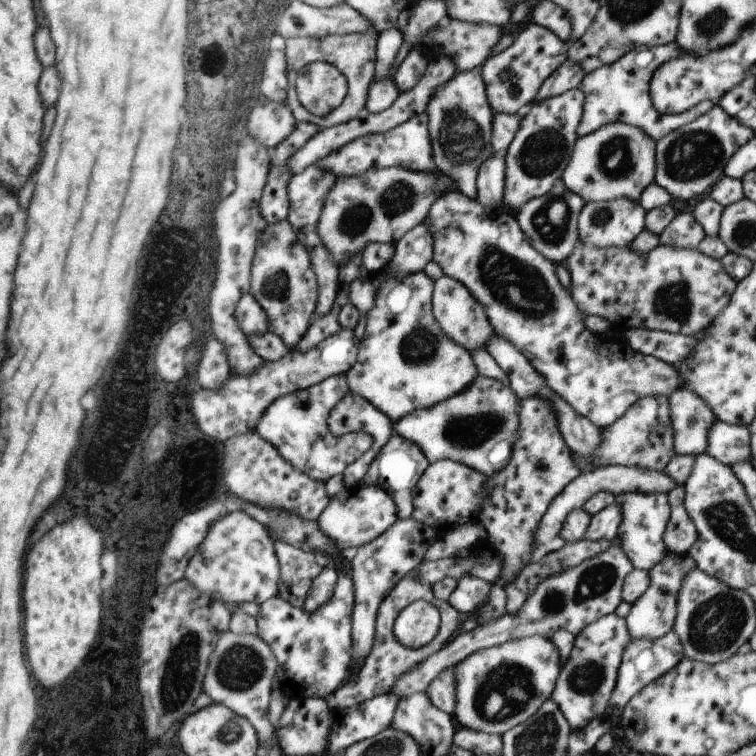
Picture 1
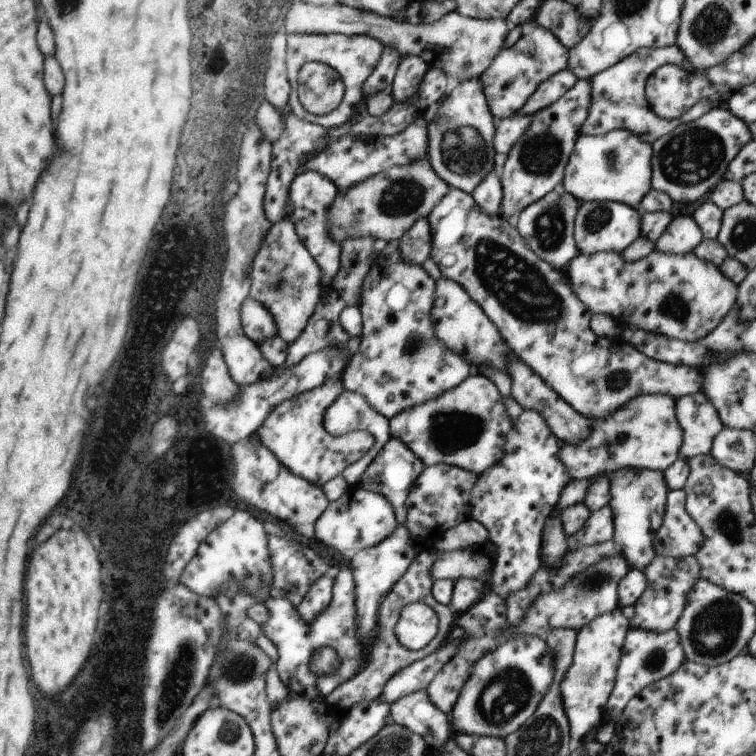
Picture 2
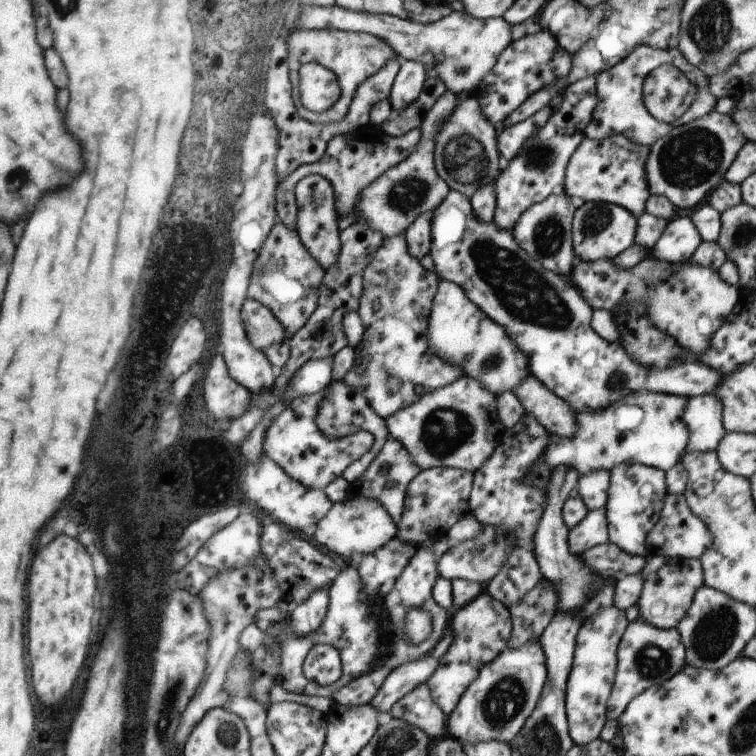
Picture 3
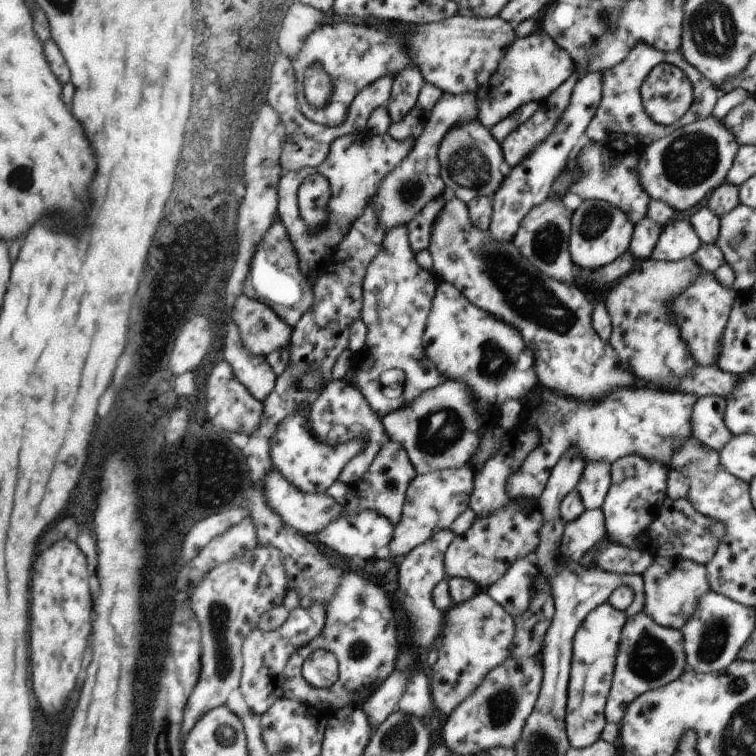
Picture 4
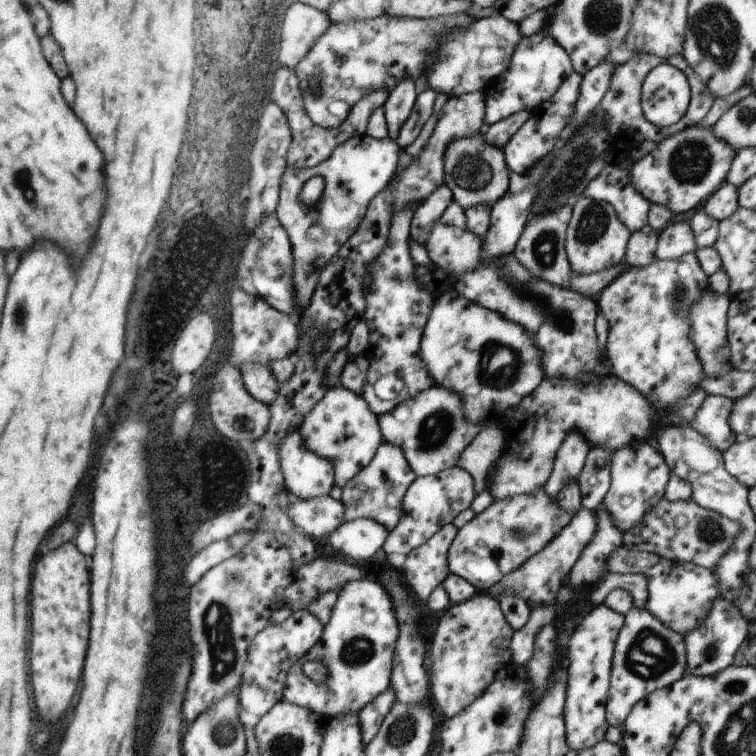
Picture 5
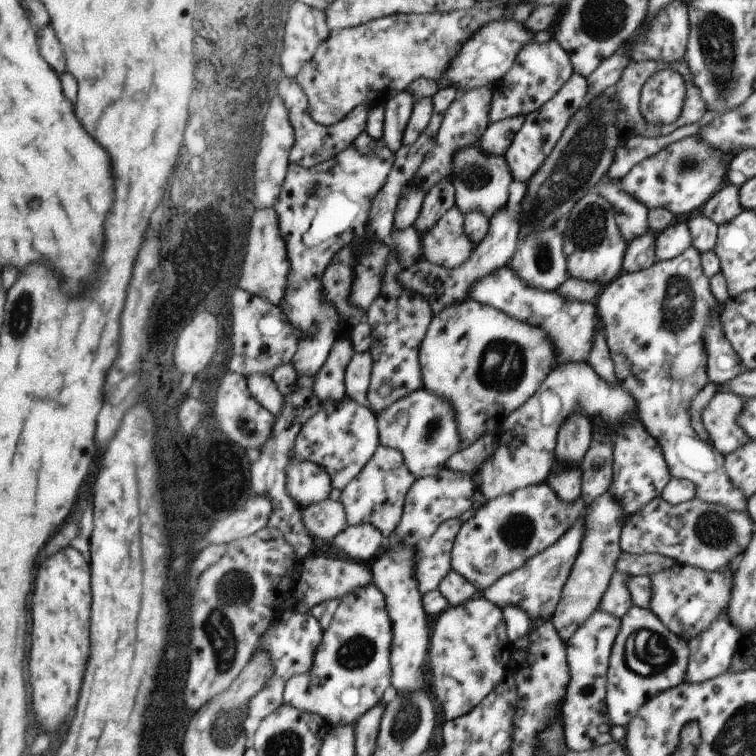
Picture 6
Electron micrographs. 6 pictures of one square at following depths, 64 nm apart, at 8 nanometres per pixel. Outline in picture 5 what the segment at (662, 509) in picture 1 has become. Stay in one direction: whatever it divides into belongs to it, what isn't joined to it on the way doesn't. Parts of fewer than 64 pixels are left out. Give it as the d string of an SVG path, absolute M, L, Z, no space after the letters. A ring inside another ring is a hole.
M635 444L615 452L611 462L611 486L603 500L603 508L609 512L613 526L625 536L625 532L635 530L647 516L649 508L655 508L663 498L671 478L671 468L667 466L663 454L651 444Z

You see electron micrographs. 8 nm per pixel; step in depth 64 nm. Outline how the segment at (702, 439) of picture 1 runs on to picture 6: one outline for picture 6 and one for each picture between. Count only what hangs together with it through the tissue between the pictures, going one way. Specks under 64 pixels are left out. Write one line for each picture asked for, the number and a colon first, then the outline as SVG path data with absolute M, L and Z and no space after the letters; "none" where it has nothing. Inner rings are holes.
2: M697 392L675 398L675 418L683 434L677 458L691 460L695 456L709 454L715 434L723 428L723 422L705 394Z
3: M713 394L689 398L681 412L681 422L687 428L689 440L683 456L695 452L715 452L719 440L725 436L723 428L723 404Z
4: M721 396L697 398L695 404L691 406L691 416L689 416L691 440L719 452L733 436L723 422L725 408L727 402Z
5: M705 396L689 426L697 430L713 448L717 448L719 452L725 452L735 442L735 436L727 422L731 408L733 408L731 398Z
6: M717 392L701 412L701 424L705 428L707 440L723 456L749 442L749 436L737 426L737 416L743 408L743 402L745 398L737 394Z

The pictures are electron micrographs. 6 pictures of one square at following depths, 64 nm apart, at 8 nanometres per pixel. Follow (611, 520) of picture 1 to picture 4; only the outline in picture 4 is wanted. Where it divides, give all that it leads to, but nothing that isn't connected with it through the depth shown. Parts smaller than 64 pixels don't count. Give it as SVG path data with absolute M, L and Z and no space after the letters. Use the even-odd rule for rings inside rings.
M585 510L577 520L565 524L565 534L561 540L565 560L579 562L591 548L607 540L607 520L605 512Z

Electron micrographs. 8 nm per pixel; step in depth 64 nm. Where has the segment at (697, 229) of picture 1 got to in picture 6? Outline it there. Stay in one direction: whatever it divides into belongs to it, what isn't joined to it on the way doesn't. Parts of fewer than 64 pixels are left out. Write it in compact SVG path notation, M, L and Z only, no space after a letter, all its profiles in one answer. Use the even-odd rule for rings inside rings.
M671 222L661 234L655 236L655 260L659 262L673 260L691 246L693 246L693 238L689 226Z

